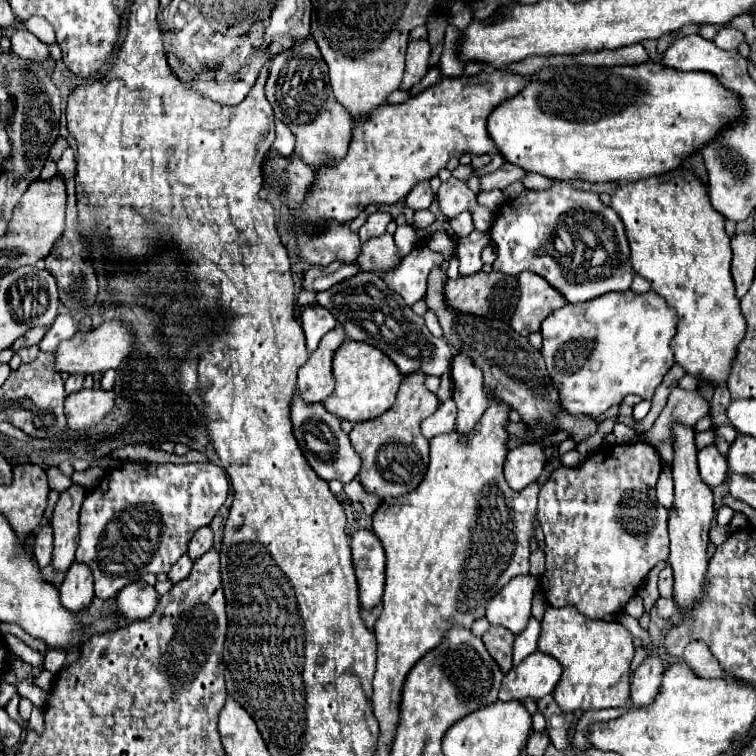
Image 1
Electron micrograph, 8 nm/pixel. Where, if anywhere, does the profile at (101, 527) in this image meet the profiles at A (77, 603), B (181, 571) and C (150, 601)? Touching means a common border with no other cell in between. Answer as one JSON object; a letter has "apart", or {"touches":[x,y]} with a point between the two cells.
{"A":{"touches":[91,573]},"B":{"touches":[176,561]},"C":{"touches":[126,586]}}

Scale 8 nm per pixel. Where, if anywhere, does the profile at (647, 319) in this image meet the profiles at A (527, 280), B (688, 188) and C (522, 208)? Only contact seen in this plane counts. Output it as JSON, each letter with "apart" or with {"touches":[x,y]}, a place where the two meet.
{"A":{"touches":[548,315]},"B":{"touches":[676,321]},"C":{"touches":[598,296]}}

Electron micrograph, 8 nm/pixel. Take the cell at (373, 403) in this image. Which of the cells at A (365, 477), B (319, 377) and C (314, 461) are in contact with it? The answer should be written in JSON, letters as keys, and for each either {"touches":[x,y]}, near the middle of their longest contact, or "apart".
{"A":{"touches":[385,411]},"B":{"touches":[332,370]},"C":{"touches":[330,412]}}

